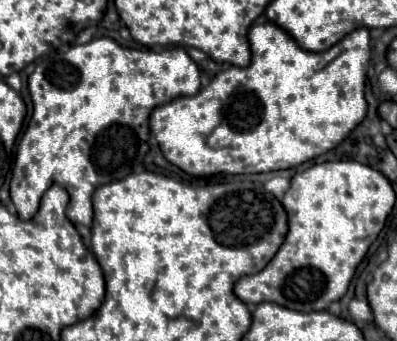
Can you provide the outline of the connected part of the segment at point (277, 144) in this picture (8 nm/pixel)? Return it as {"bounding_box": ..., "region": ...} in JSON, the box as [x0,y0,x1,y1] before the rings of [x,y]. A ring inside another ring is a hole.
{"bounding_box":[150,24,370,176],"region":[[[256,24],[250,28],[248,32],[248,40],[250,40],[250,48],[252,48],[252,62],[248,68],[228,68],[224,72],[220,72],[208,88],[200,90],[196,96],[182,96],[176,98],[168,104],[162,104],[158,108],[152,110],[150,114],[150,130],[156,136],[160,150],[164,154],[164,158],[168,162],[172,162],[174,166],[178,166],[180,170],[184,170],[186,174],[192,176],[210,176],[210,174],[250,174],[250,172],[274,172],[274,170],[286,170],[292,166],[298,166],[302,162],[308,162],[320,154],[326,154],[328,150],[336,148],[340,142],[344,142],[350,132],[366,118],[368,112],[368,102],[366,102],[366,72],[370,68],[370,30],[368,28],[358,28],[352,34],[344,36],[338,44],[334,44],[330,50],[324,52],[306,52],[302,50],[294,38],[290,38],[290,34],[286,30],[282,30],[276,24]]]}

